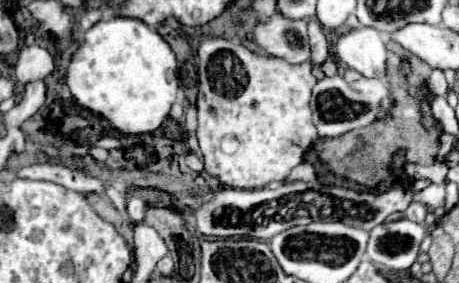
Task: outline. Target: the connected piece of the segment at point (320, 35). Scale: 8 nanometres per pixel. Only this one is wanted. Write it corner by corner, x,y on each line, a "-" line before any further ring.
309,20
307,26
309,26
309,42
311,42
311,50
313,50
311,64
319,66
321,62
325,62
325,58
329,54
329,44
327,44
325,32
317,20

